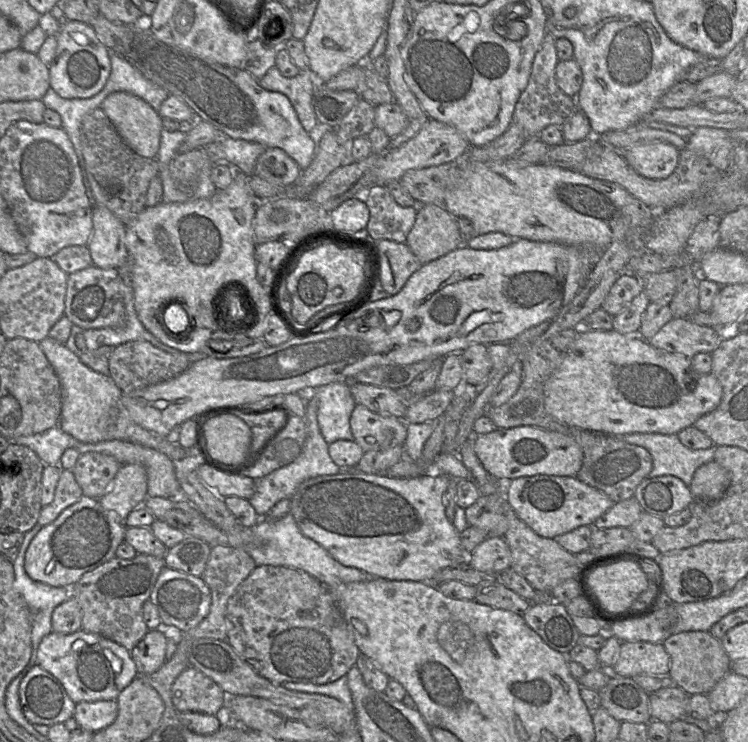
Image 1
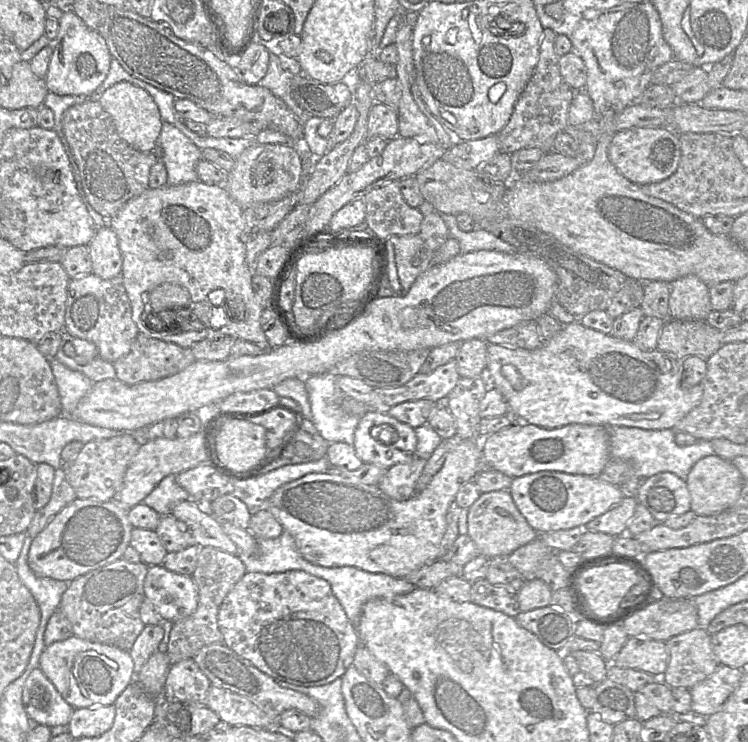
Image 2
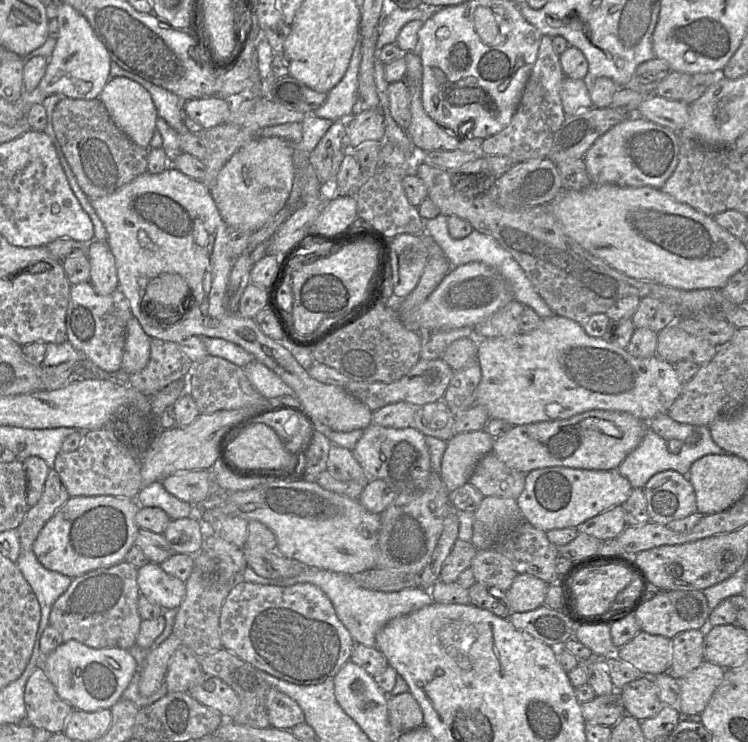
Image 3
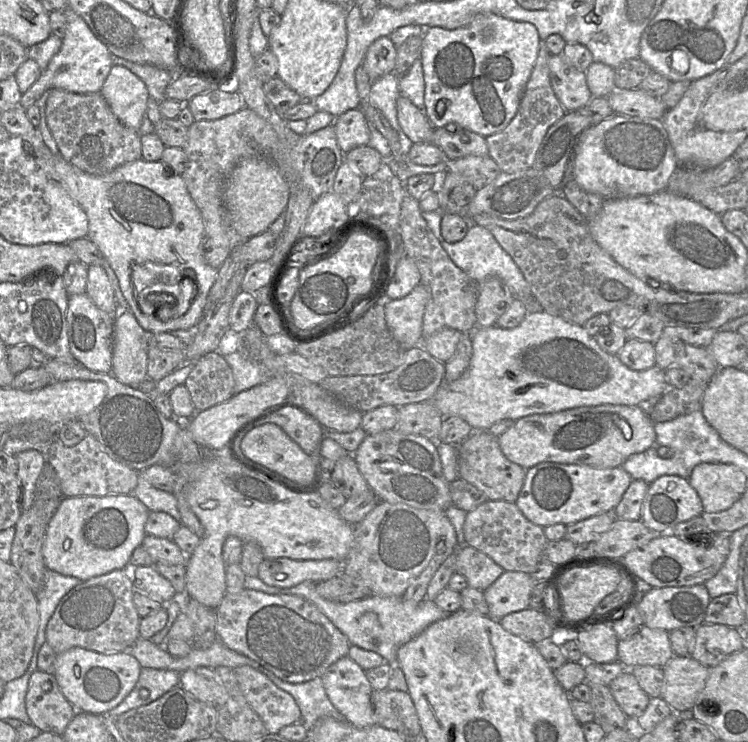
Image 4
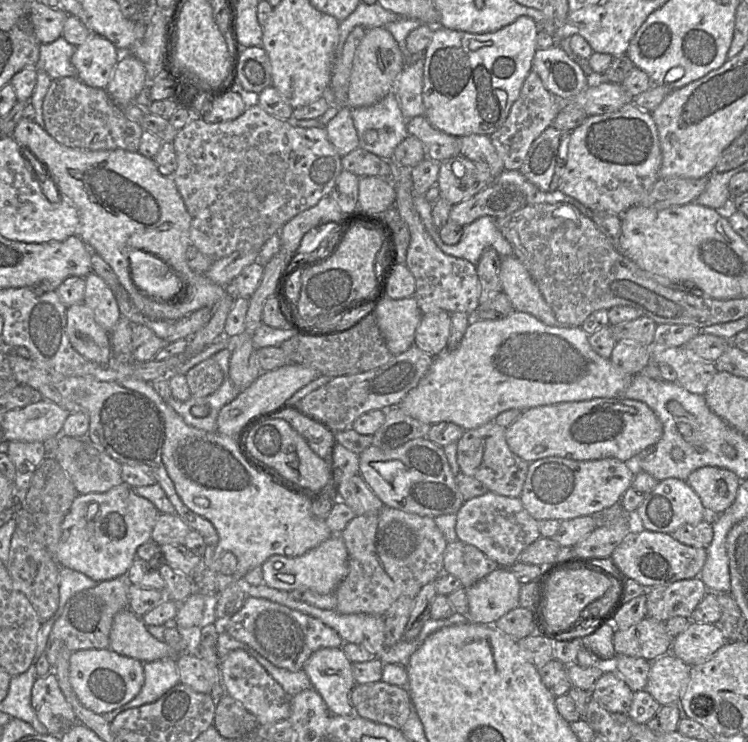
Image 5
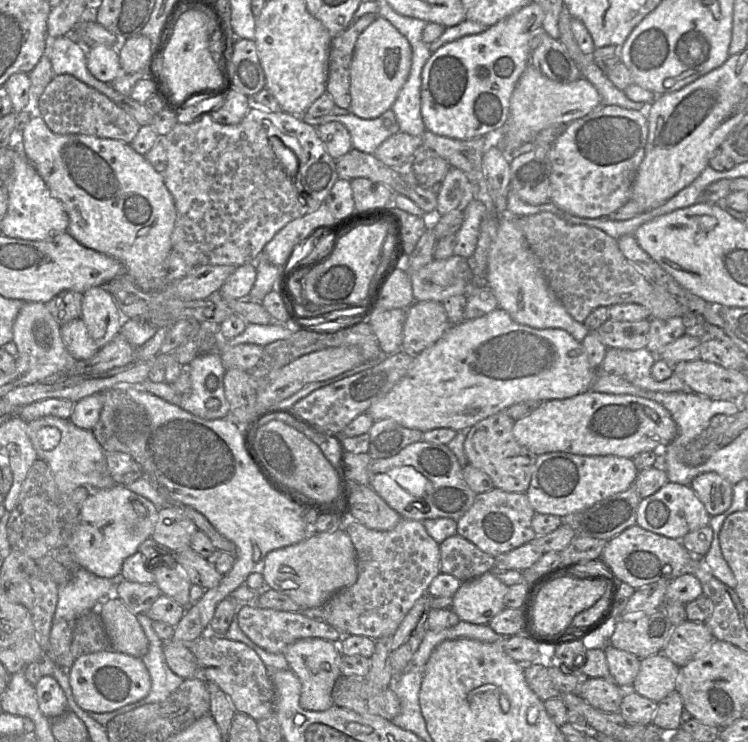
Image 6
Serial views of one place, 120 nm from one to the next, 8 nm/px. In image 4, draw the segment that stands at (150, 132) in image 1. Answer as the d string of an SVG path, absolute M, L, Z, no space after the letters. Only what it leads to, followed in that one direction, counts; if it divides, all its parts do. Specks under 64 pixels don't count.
M113 65L100 94L123 125L139 131L146 116L149 93L138 76L126 67Z

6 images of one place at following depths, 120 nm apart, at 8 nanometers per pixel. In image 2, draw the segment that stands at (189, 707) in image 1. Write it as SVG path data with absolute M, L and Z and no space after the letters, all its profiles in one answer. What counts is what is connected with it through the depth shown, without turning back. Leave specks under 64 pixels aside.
M193 658L171 665L164 685L164 696L169 702L206 705L211 681Z

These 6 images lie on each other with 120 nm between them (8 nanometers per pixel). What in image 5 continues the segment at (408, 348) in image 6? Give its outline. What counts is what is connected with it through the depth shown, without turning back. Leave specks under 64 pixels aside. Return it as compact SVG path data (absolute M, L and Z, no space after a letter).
M441 311L422 315L414 345L432 357L441 354L447 348L451 333L450 314Z

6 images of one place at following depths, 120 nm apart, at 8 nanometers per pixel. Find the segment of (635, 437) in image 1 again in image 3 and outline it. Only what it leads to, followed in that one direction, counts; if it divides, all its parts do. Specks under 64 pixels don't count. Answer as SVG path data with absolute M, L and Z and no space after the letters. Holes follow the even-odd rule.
M659 414L649 420L648 430L641 443L624 459L619 465L617 471L620 475L628 479L632 488L643 489L648 480L655 474L672 470L687 477L692 464L707 455L725 455L727 454L712 439L710 430L707 426L693 426L682 424L672 420L667 414ZM693 433L699 434L700 441L695 446L687 443L687 438ZM669 440L680 440L682 448L678 454L672 454L667 449Z

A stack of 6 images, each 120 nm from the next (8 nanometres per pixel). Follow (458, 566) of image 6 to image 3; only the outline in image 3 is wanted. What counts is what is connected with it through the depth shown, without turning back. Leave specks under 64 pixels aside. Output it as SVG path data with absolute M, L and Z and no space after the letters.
M478 550L470 568L477 583L503 592L510 588L518 574L509 559L497 550Z

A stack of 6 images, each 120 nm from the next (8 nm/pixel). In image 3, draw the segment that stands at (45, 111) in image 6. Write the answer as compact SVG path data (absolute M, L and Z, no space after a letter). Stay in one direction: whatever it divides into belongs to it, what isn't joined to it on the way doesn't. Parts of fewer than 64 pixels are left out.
M62 97L54 107L52 124L65 158L89 199L112 194L147 172L149 149L135 144L116 126L99 98Z

